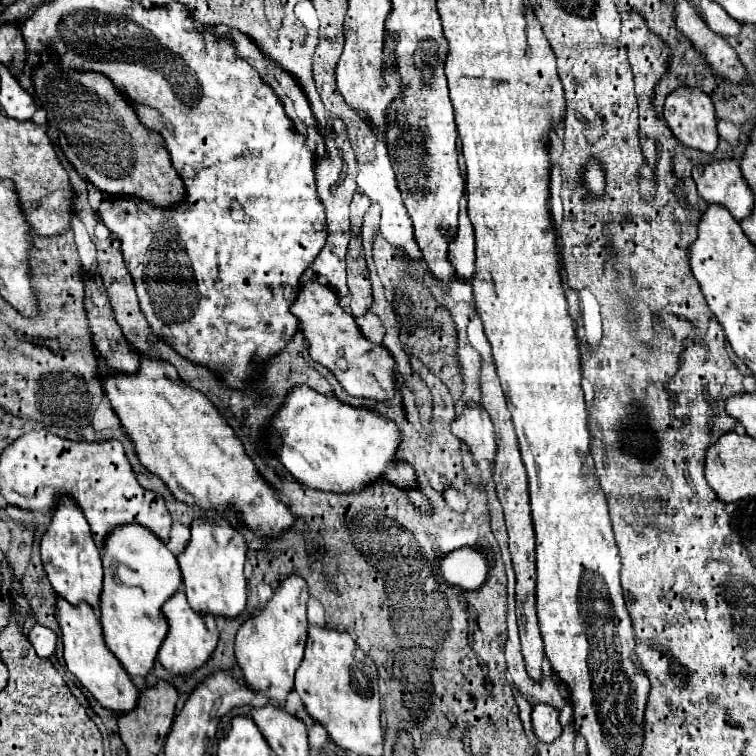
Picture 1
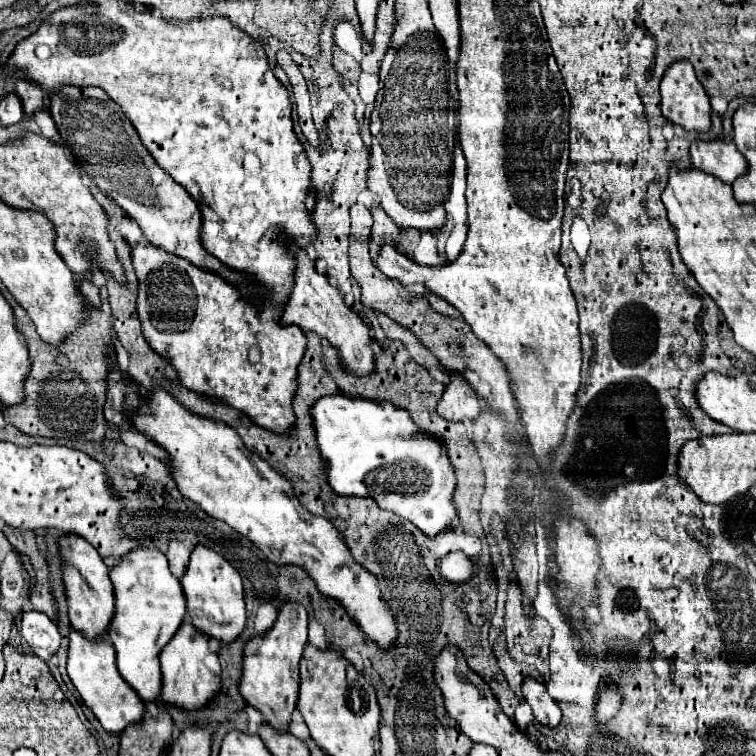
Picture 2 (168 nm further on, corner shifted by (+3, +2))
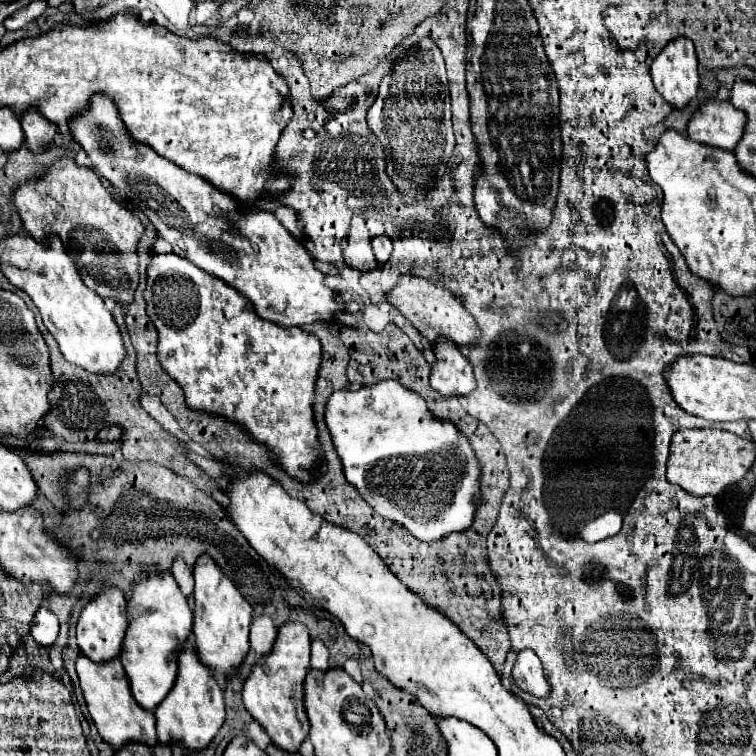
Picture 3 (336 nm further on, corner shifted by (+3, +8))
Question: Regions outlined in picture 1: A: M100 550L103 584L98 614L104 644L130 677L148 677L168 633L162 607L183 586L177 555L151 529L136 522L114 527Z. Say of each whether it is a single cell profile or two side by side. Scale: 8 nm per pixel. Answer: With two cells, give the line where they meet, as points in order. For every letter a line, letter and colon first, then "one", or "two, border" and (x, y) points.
A: one

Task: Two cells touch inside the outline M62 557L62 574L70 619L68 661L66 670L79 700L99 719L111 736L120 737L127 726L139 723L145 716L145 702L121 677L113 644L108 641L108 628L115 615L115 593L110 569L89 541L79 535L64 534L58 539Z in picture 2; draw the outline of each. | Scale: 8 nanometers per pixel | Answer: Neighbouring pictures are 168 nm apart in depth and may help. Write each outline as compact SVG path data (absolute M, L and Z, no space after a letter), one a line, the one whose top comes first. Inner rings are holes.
M64 534L58 539L62 557L62 574L66 587L66 601L70 628L86 640L97 641L107 637L108 628L115 615L115 593L109 576L110 569L89 541L79 535Z
M71 629L68 638L70 645L66 670L75 687L76 695L99 719L99 723L107 733L120 737L127 726L143 720L146 712L145 702L121 677L116 664L115 649L107 637L97 641L86 640L81 634L77 634L77 631Z

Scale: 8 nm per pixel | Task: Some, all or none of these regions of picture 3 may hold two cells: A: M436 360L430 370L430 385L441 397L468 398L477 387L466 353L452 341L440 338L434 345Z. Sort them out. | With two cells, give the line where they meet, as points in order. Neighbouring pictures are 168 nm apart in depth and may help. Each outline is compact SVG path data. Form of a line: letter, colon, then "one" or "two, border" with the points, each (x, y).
A: one

